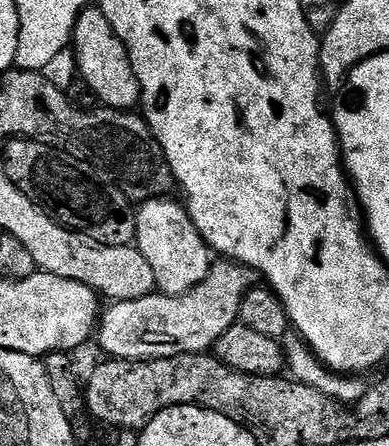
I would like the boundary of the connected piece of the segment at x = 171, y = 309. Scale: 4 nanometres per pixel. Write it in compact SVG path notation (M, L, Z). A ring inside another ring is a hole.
M214 261L210 264L208 277L200 281L188 293L183 295L164 295L155 293L139 299L124 299L109 304L110 308L103 310L100 322L96 328L96 343L107 352L107 356L116 359L163 359L177 355L200 355L209 352L232 324L239 322L241 303L252 288L252 272L249 267L233 261Z

